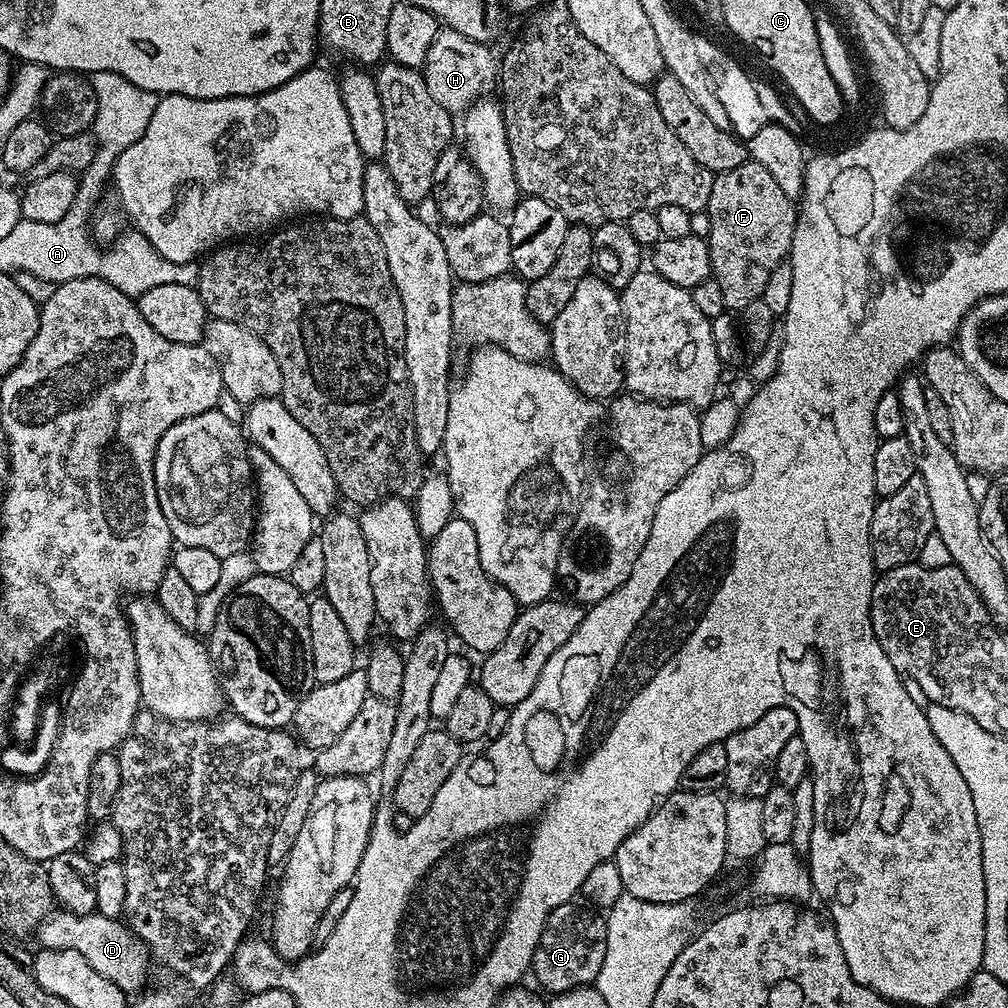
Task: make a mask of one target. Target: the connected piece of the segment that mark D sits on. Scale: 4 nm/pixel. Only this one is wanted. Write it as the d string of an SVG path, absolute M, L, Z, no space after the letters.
M55 910L39 919L36 935L39 945L48 949L76 950L86 958L90 966L104 978L109 978L126 994L143 989L148 978L152 955L144 940L133 934L121 919L106 918L98 911L88 915L74 915L72 912Z

